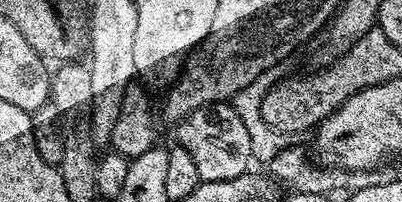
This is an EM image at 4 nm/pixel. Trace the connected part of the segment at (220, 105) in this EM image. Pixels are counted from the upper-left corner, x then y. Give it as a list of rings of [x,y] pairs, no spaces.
[[[227,101],[198,106],[179,119],[177,126],[180,126],[176,130],[177,136],[180,137],[177,138],[178,145],[186,148],[190,156],[194,156],[201,182],[230,180],[249,169],[248,162],[253,161],[249,133],[246,132],[246,126],[234,106]]]

